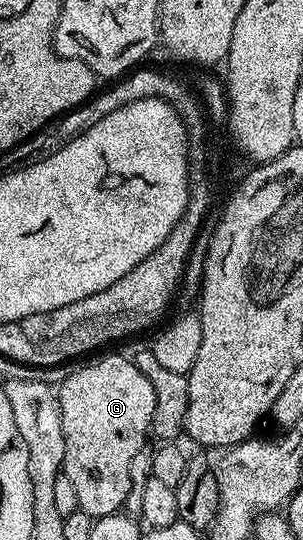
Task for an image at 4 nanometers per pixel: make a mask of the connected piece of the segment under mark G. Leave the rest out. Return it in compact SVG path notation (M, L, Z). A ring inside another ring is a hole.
M108 353L81 369L73 368L68 378L60 382L58 392L62 411L62 435L66 443L62 475L70 479L74 492L78 494L79 512L94 519L121 512L131 487L130 463L134 463L134 455L138 455L138 451L145 448L144 436L147 438L152 428L156 400L154 387L150 387L150 379L142 375L131 356Z

